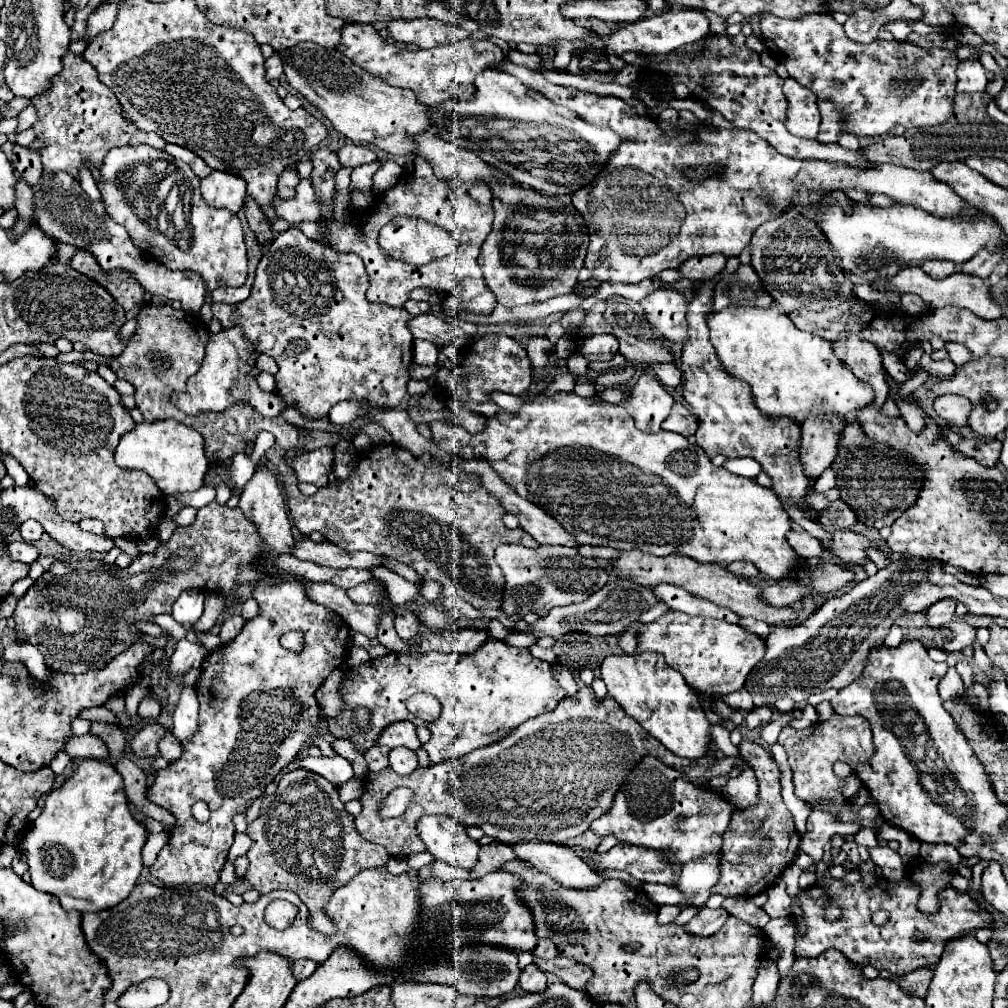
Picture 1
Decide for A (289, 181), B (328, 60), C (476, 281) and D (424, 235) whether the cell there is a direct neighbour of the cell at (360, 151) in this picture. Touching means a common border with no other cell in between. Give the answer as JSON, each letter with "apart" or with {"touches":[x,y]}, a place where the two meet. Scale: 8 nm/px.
{"A":"apart","B":{"touches":[360,144]},"C":{"touches":[338,159]},"D":"apart"}

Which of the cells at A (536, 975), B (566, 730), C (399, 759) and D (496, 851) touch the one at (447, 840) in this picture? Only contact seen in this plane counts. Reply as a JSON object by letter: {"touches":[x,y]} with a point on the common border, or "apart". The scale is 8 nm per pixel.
{"A":"apart","B":{"touches":[434,814]},"C":"apart","D":{"touches":[477,858]}}

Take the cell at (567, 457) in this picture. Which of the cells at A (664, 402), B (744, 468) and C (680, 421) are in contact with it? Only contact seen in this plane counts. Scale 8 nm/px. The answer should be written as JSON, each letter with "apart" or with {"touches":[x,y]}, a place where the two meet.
{"A":{"touches":[634,422]},"B":{"touches":[737,474]},"C":{"touches":[674,432]}}

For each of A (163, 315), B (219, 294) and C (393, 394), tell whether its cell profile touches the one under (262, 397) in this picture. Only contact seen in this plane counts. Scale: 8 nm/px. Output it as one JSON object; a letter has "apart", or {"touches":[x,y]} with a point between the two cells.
{"A":{"touches":[195,373]},"B":"apart","C":{"touches":[246,335]}}

